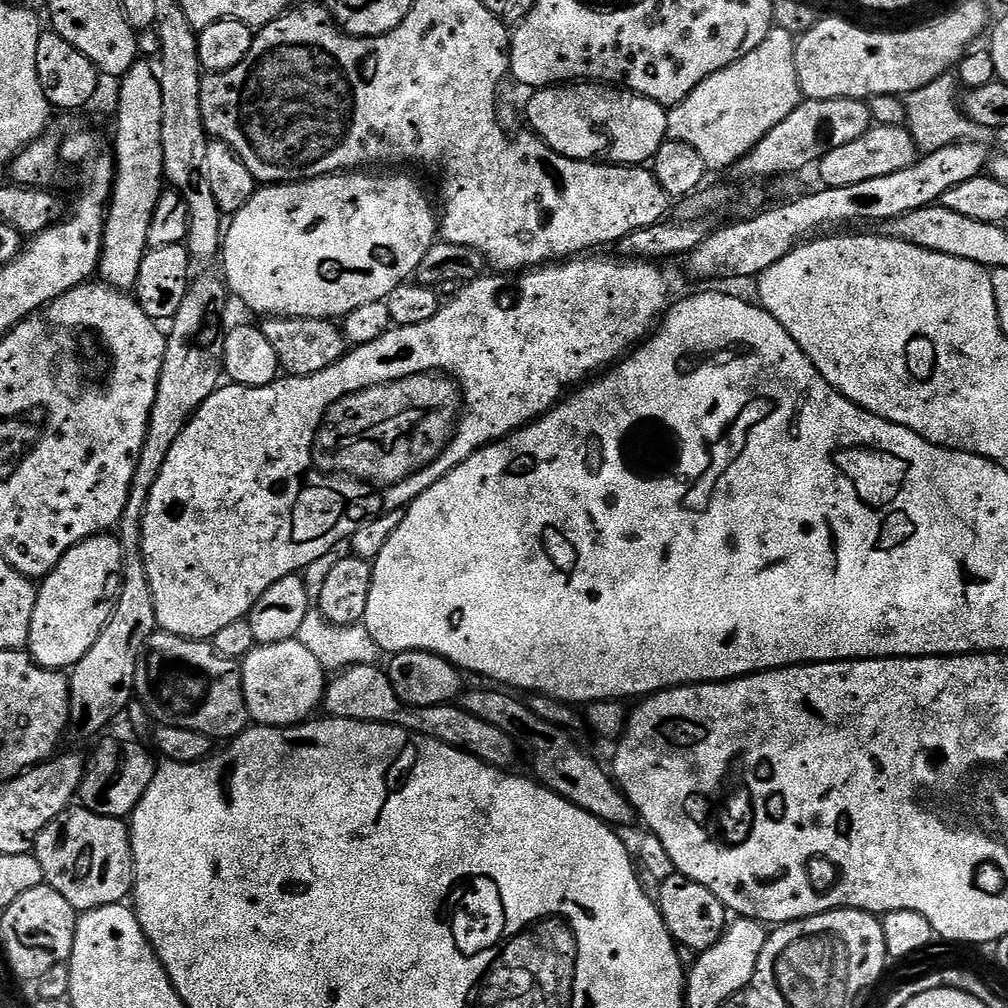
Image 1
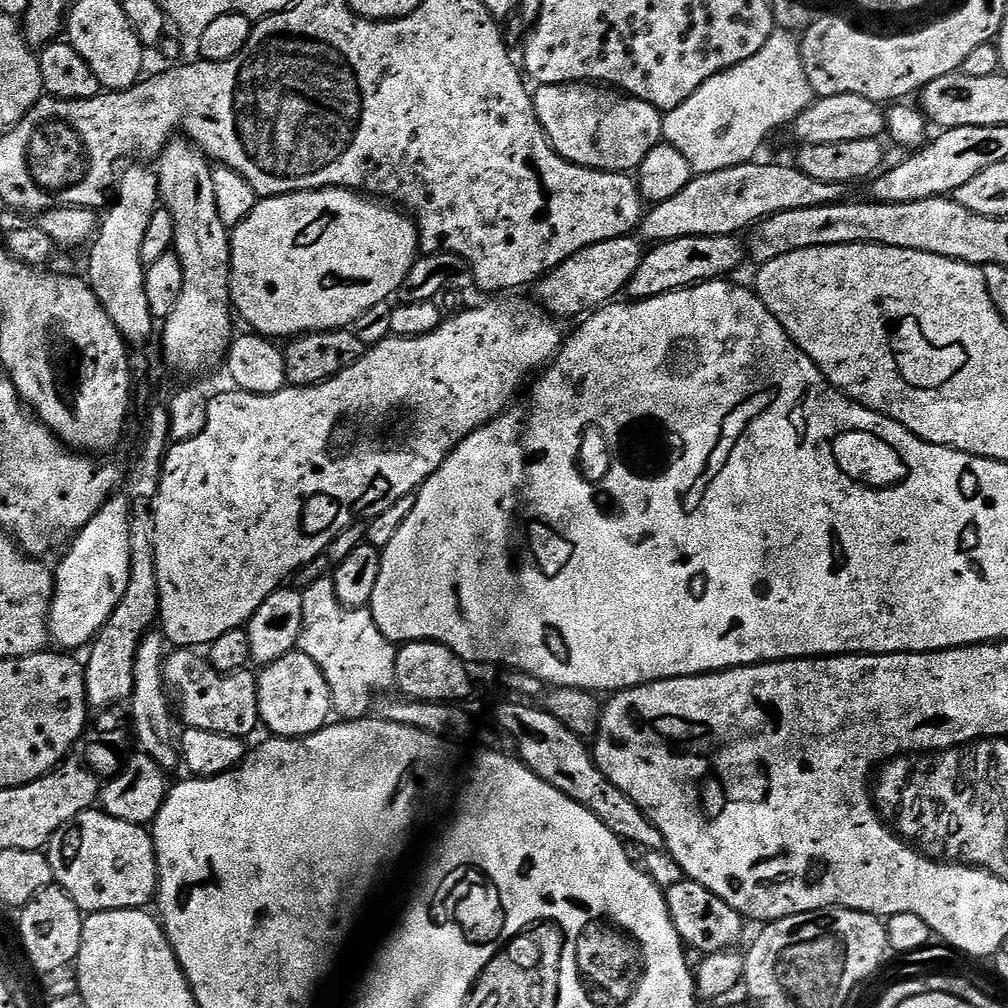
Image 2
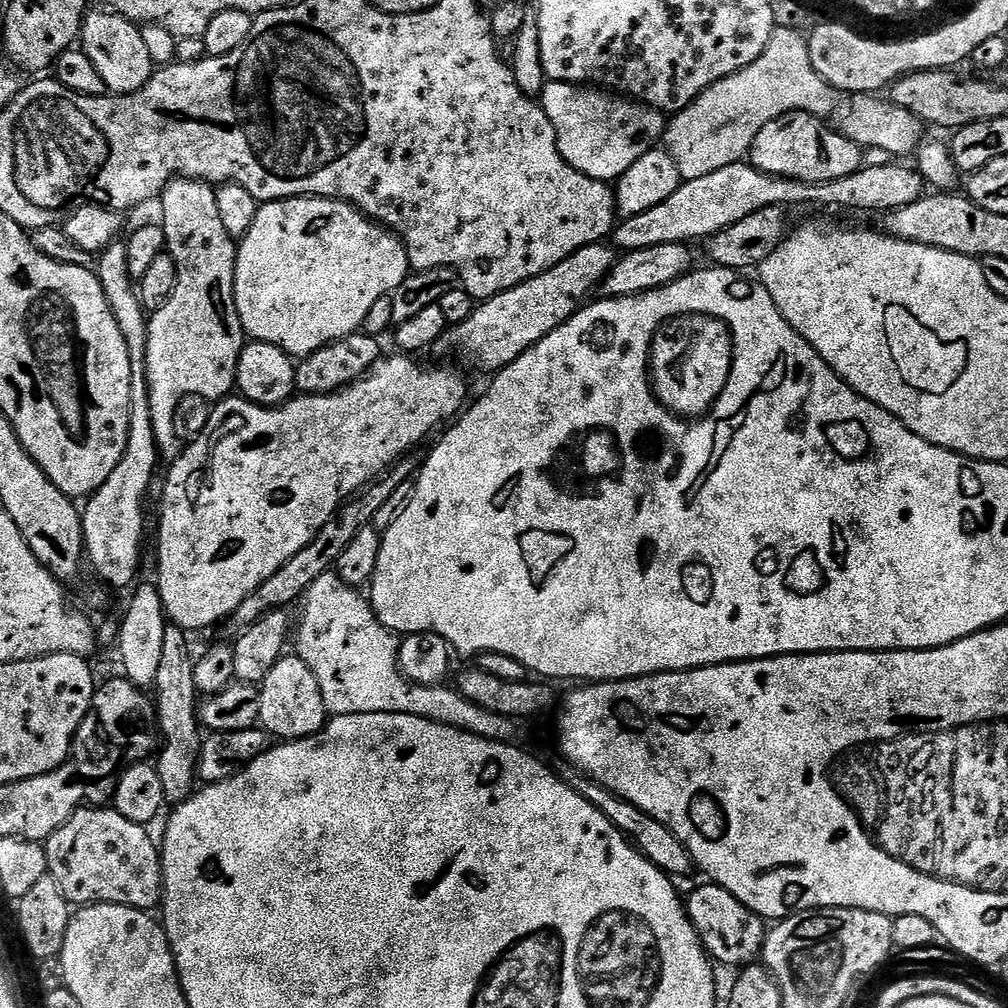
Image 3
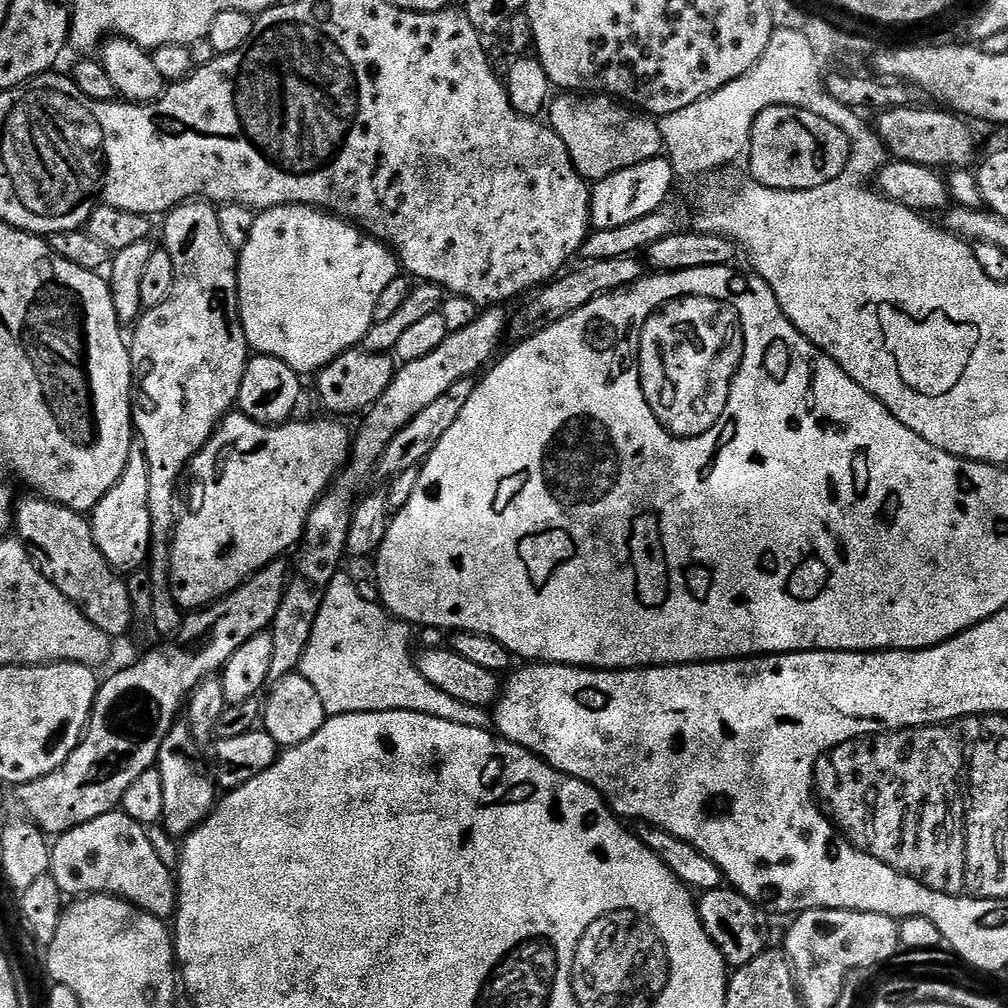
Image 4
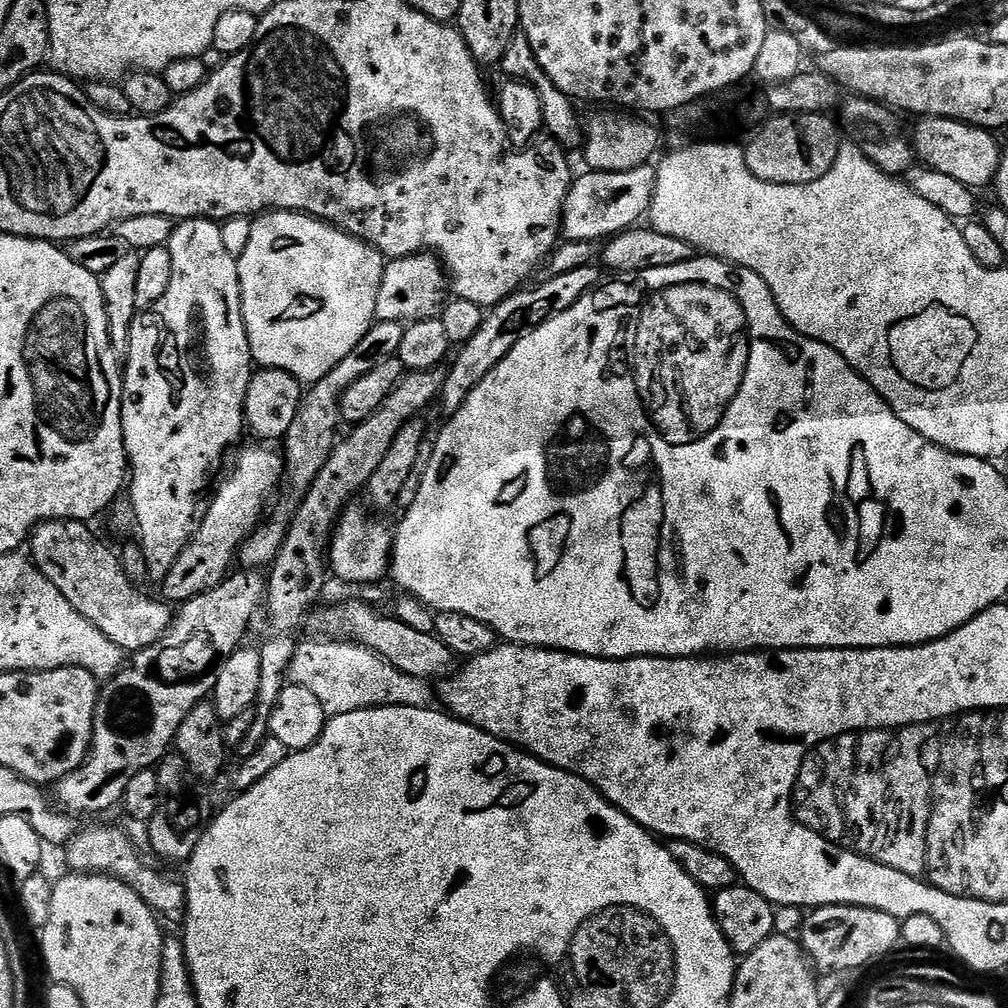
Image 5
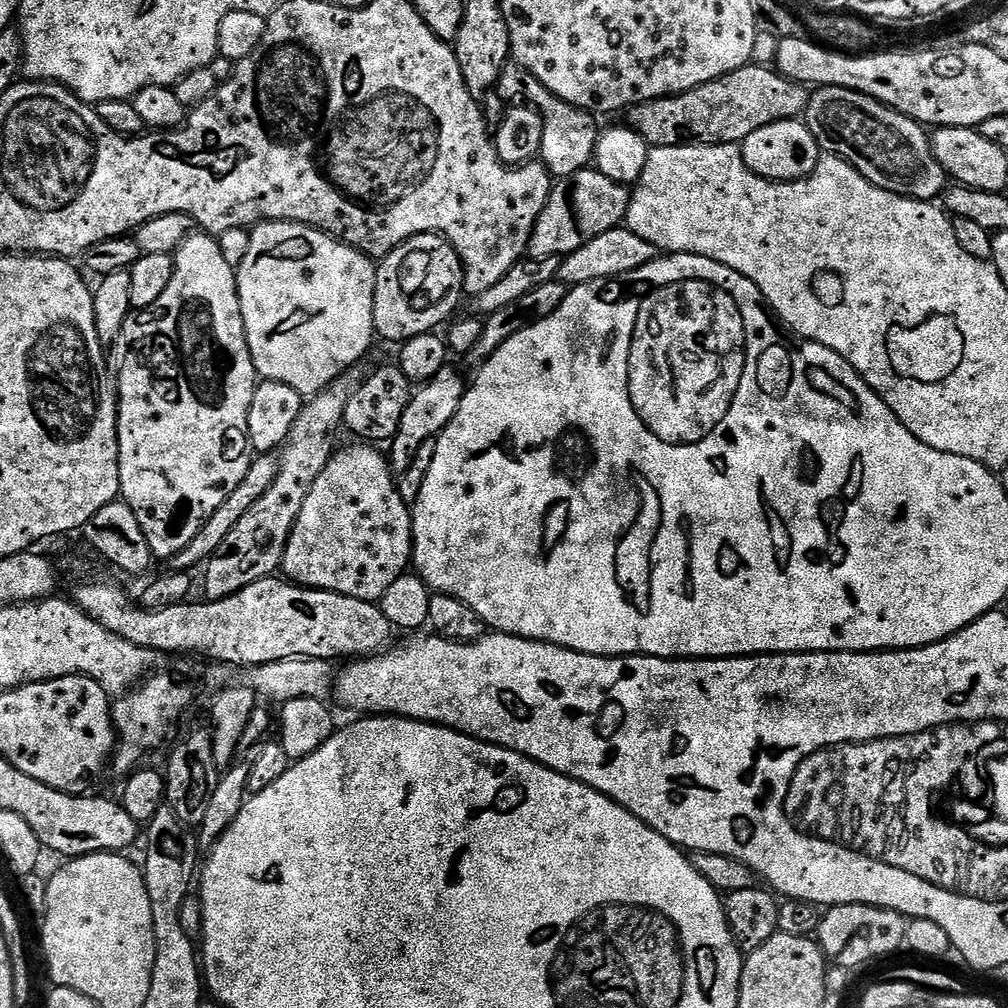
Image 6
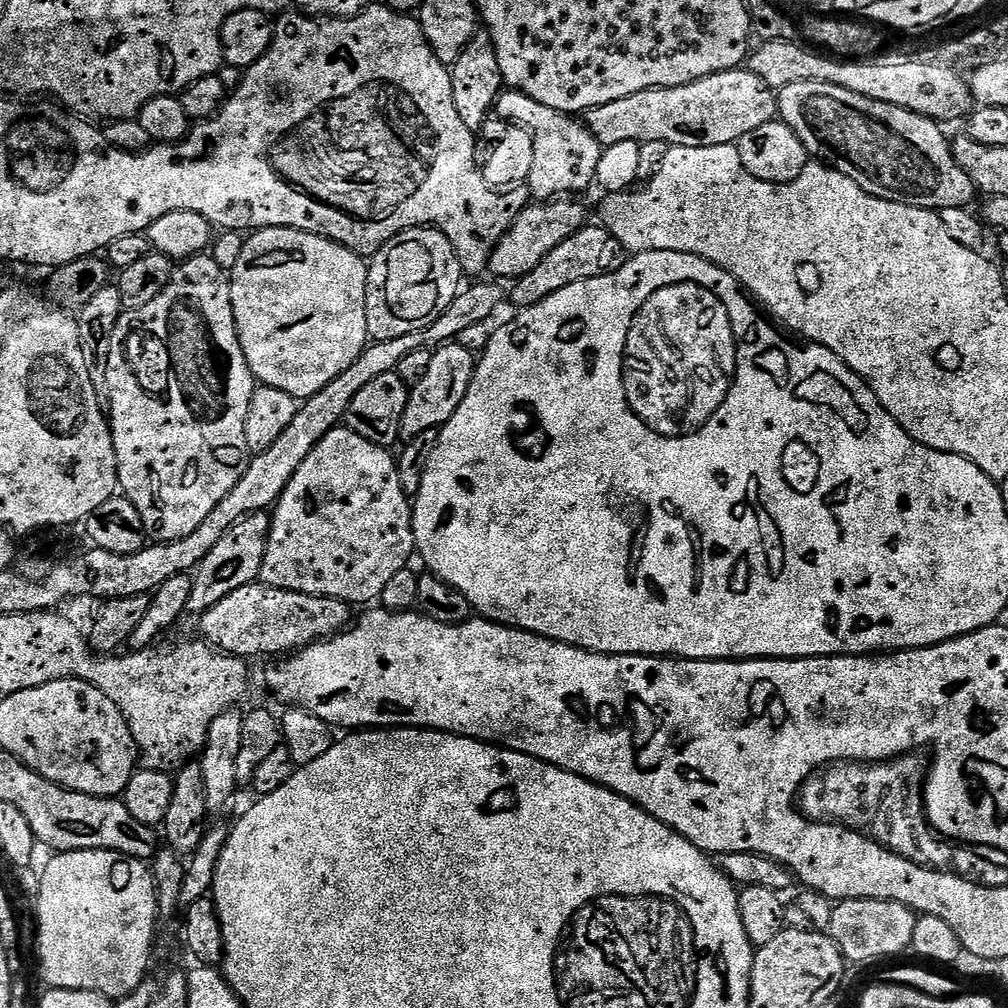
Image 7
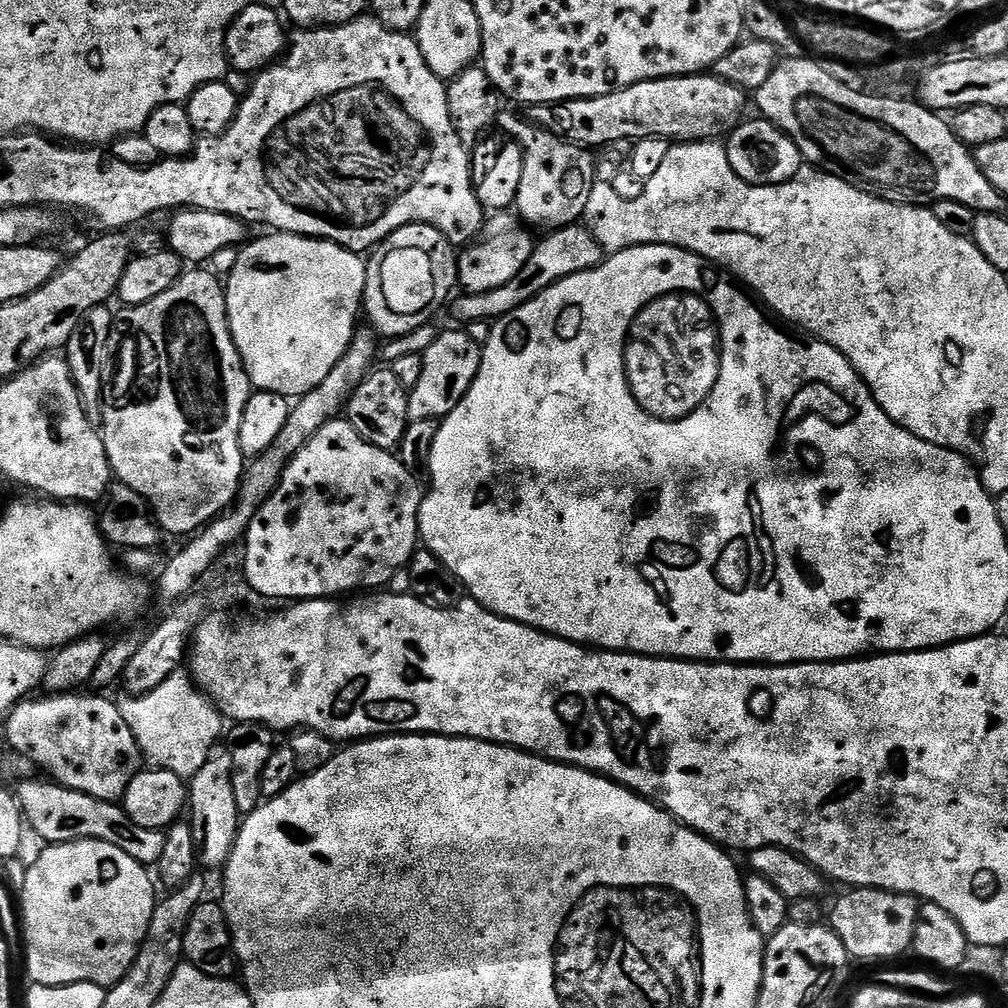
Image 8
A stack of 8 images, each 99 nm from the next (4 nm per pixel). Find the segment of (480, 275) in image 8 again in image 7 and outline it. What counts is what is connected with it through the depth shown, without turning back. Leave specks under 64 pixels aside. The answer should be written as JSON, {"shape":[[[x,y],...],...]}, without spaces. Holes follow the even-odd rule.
{"shape":[[[555,198],[547,202],[532,202],[528,207],[523,208],[518,214],[518,218],[510,226],[510,230],[498,242],[498,246],[492,252],[488,260],[487,271],[493,277],[512,276],[519,278],[525,276],[554,246],[561,242],[566,242],[577,230],[585,227],[584,208],[576,198]]]}

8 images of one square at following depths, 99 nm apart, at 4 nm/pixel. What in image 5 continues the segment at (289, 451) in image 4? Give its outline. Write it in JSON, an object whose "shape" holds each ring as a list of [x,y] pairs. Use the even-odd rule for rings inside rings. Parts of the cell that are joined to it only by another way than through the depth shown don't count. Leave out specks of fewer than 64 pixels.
{"shape":[[[268,446],[256,447],[260,448],[239,449],[240,457],[229,470],[228,477],[221,482],[216,497],[213,500],[211,497],[204,519],[200,521],[200,529],[186,546],[186,550],[182,550],[178,562],[174,562],[174,570],[170,570],[168,577],[163,580],[163,595],[169,601],[193,600],[198,594],[208,592],[223,580],[227,580],[237,563],[240,547],[265,519],[264,507],[275,494],[276,487],[279,484],[281,487],[286,473],[284,458],[279,451],[271,452],[268,449],[271,447]]]}

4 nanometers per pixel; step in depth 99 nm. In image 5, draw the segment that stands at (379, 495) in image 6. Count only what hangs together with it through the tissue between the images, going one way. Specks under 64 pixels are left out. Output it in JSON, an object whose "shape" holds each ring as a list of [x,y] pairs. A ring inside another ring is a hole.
{"shape":[[[356,507],[345,508],[344,515],[336,523],[332,542],[328,545],[326,564],[331,575],[346,585],[376,584],[383,576],[385,579],[389,575],[394,532],[382,521],[375,520],[380,518],[375,515],[367,516],[362,509]]]}

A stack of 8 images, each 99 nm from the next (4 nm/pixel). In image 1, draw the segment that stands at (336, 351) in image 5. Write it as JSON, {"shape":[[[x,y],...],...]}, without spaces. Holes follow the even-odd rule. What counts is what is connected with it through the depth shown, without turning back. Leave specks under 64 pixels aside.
{"shape":[[[353,170],[334,176],[323,176],[313,180],[300,180],[296,184],[269,184],[257,187],[253,196],[235,215],[232,225],[227,225],[222,236],[222,274],[228,291],[237,296],[252,312],[261,312],[264,318],[318,318],[319,320],[339,321],[349,316],[358,306],[370,306],[370,302],[387,301],[388,296],[398,285],[405,283],[415,273],[416,268],[426,258],[432,245],[438,240],[438,216],[434,211],[434,200],[424,193],[424,188],[412,176],[372,176],[368,170]]]}

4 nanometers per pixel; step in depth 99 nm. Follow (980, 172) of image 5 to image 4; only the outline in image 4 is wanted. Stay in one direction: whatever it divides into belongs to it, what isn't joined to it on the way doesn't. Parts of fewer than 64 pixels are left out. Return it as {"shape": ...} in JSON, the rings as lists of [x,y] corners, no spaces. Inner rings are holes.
{"shape":[[[936,106],[920,107],[889,108],[879,113],[878,131],[885,149],[897,160],[914,162],[927,168],[967,169],[976,156],[976,140],[971,130],[964,125],[967,123],[951,111]]]}

